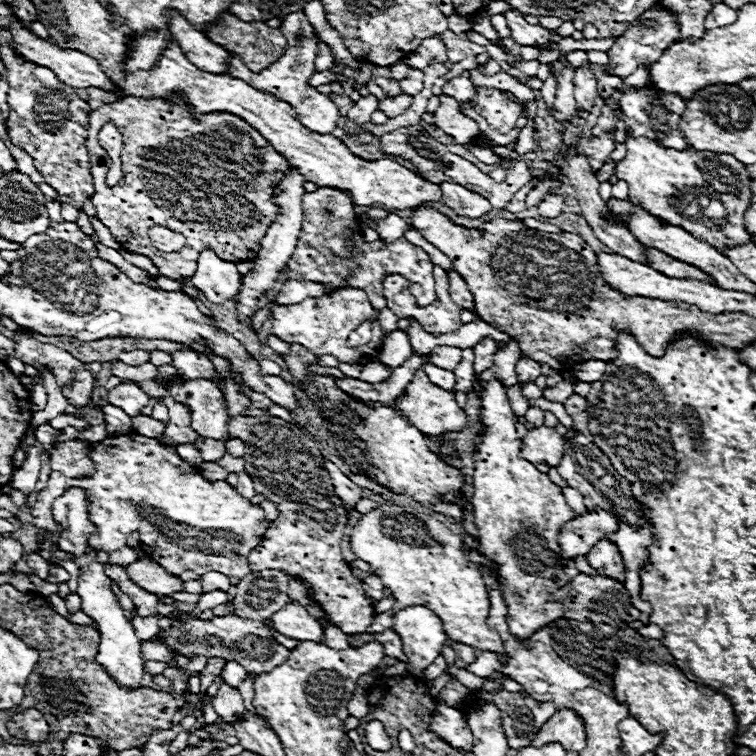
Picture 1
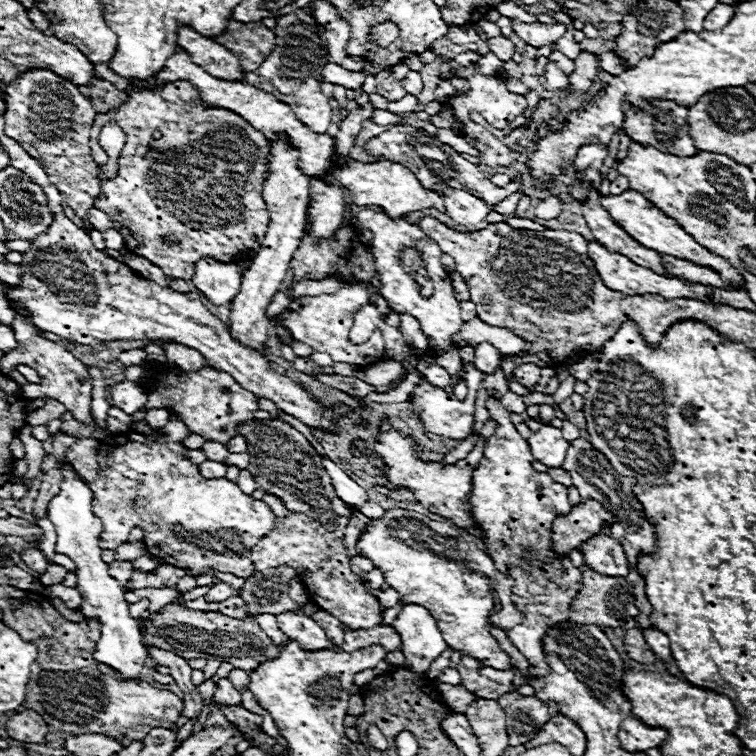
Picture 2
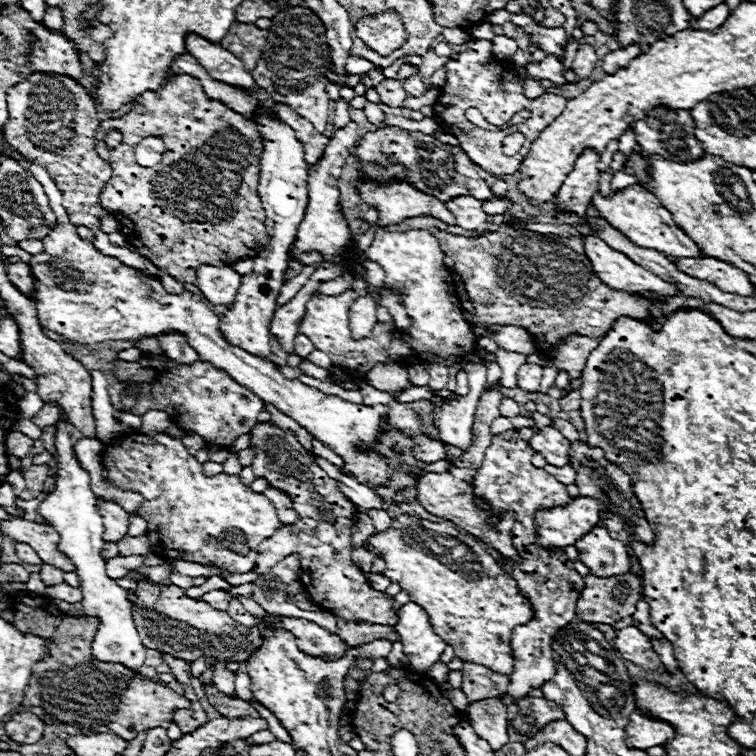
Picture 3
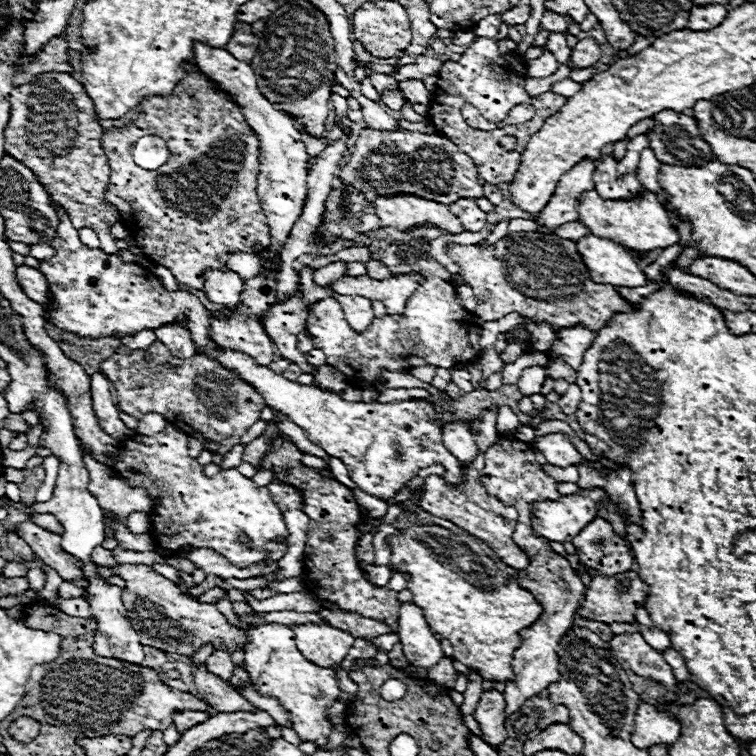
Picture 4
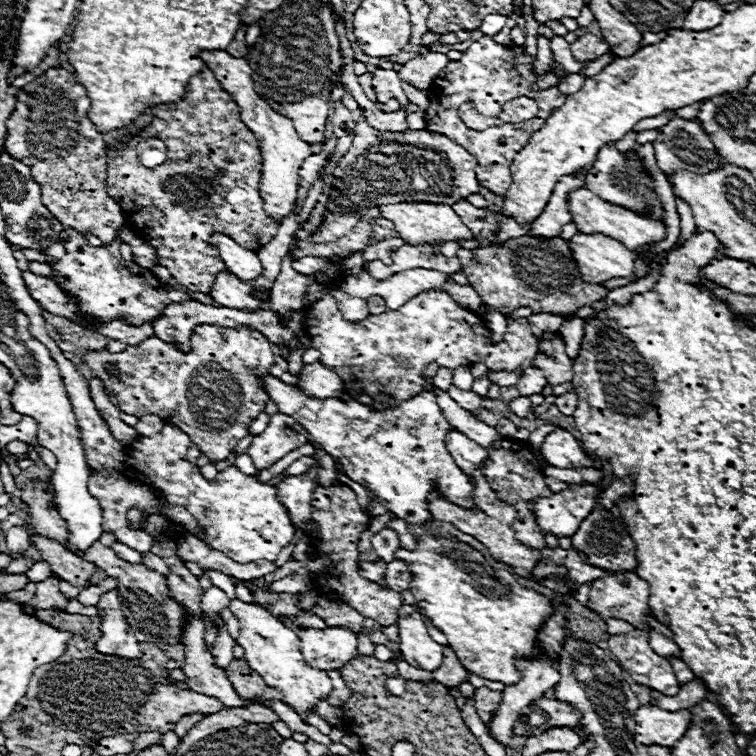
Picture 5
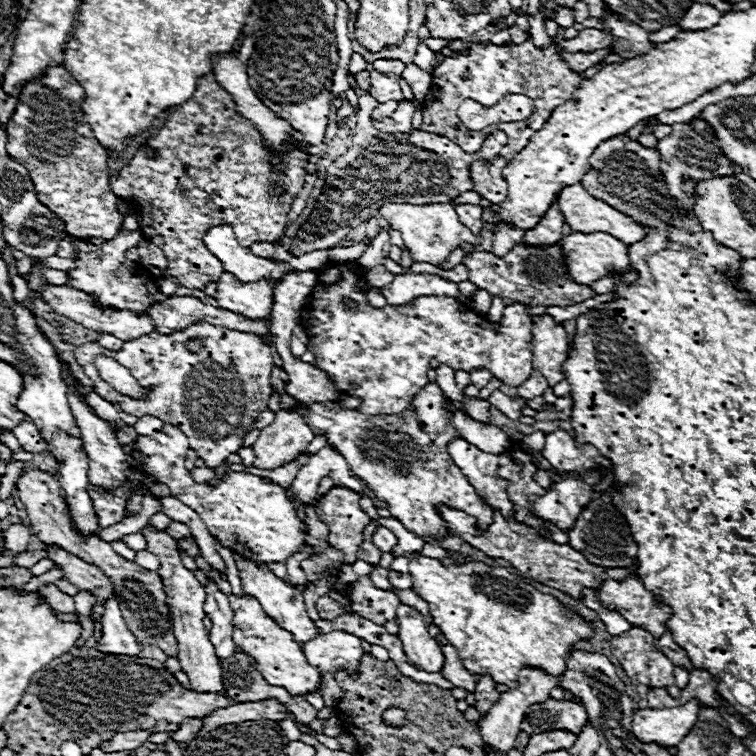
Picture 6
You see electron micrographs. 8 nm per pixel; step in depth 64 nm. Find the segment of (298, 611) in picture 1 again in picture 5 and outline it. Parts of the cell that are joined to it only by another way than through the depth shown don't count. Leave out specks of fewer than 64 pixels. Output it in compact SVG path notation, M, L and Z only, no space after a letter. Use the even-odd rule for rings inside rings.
M344 628L296 630L304 660L322 670L338 670L358 656L358 636Z

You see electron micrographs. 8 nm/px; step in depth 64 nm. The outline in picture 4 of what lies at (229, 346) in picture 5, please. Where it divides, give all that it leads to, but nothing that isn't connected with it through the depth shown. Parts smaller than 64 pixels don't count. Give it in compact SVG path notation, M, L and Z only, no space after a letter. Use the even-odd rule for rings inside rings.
M260 270L260 274L252 280L244 282L244 292L242 292L242 304L236 308L234 318L230 320L214 320L210 324L210 338L218 344L218 348L234 348L234 352L246 352L246 356L250 356L256 364L270 364L272 362L272 340L270 336L264 332L264 328L260 326L260 314L264 310L270 310L270 306L274 306L276 302L276 280L274 276L266 276L264 270ZM154 342L150 344L150 348L146 350L132 350L132 354L124 356L124 354L112 354L110 358L106 358L100 366L98 372L106 376L106 380L112 380L112 384L116 386L118 392L118 408L134 418L142 418L148 412L158 412L162 416L166 416L166 420L170 424L174 424L178 430L188 432L188 436L196 438L202 442L204 450L212 452L212 454L226 454L230 452L232 446L236 446L240 442L240 438L246 434L246 430L260 418L260 410L266 406L264 398L244 380L238 380L238 376L234 376L234 372L230 372L228 368L222 368L222 364L218 364L218 360L210 360L210 356L202 356L200 352L196 352L196 356L192 358L178 358L174 356L162 342Z

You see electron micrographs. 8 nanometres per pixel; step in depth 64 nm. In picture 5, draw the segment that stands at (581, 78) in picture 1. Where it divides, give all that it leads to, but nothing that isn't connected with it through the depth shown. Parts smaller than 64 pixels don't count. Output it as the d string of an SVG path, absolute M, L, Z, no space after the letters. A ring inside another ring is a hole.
M584 34L576 42L570 44L570 50L578 60L596 60L598 56L602 56L610 50L610 44L606 44L606 40L602 36Z

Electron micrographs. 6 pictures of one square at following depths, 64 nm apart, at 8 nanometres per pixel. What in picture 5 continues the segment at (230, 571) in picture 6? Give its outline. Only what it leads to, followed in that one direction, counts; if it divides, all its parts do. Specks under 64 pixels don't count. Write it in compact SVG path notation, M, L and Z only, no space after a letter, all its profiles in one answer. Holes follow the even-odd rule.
M231 577L231 580L233 582L235 582L235 591L236 591L236 596L238 599L244 601L244 602L248 602L248 603L252 603L252 604L257 604L257 602L255 602L252 594L249 592L249 589L246 588L243 585L243 581L242 580L238 580L234 577Z

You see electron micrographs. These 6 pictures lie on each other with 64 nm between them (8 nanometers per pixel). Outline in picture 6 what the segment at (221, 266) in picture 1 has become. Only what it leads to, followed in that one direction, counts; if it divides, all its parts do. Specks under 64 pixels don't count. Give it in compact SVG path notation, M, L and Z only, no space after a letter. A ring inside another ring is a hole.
M224 272L218 278L216 296L218 306L230 312L238 312L248 320L270 320L272 318L272 288L268 282L244 284L234 274Z

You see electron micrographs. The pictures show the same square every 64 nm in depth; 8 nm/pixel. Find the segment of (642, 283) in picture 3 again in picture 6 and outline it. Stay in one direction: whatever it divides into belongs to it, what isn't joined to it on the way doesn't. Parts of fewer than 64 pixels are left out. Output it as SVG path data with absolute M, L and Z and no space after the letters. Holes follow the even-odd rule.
M572 232L572 234L564 236L560 244L562 244L562 254L566 256L566 270L570 272L570 280L578 280L578 284L590 284L598 278L604 278L608 274L608 268L616 268L616 270L628 268L626 246L610 234Z

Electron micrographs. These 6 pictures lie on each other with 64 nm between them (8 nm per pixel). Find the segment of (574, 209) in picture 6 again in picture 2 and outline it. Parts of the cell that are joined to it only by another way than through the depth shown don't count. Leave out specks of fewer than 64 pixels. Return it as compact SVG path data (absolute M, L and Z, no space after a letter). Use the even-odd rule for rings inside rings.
M626 190L622 194L610 194L610 196L600 196L600 204L606 206L606 210L610 212L610 218L624 228L626 234L634 236L634 240L638 240L638 244L642 244L644 248L654 248L660 254L666 256L674 256L674 258L682 258L682 260L694 260L696 264L704 264L704 266L712 266L714 270L718 270L722 274L724 280L732 280L732 282L744 282L742 274L732 268L724 258L714 256L712 252L708 252L704 246L700 246L690 234L686 234L674 220L670 220L670 216L666 216L662 210L654 208L650 204L650 200L646 200L640 192L634 190Z

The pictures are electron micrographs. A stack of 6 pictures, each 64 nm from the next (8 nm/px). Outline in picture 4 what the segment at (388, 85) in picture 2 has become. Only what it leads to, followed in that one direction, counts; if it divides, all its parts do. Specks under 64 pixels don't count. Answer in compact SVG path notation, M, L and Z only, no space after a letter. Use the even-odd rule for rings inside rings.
M390 90L390 92L386 92L384 98L382 98L382 102L384 102L388 108L392 108L392 110L400 110L400 108L402 108L402 94L400 94L400 90Z

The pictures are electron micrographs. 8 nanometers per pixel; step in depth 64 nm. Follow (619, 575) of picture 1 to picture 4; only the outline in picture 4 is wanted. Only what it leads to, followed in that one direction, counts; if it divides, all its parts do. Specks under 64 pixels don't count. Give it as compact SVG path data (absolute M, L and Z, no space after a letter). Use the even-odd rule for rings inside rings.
M596 516L582 532L572 540L578 552L586 554L590 562L582 562L588 568L604 576L614 576L632 570L634 556L626 538L614 534L614 528L604 518Z

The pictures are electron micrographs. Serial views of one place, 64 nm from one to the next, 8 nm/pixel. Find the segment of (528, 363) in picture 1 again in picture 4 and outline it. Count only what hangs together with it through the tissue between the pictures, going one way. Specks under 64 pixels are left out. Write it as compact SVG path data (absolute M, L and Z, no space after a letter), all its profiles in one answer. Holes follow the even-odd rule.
M528 366L524 368L520 380L518 380L518 390L524 394L524 396L532 396L532 394L538 394L542 384L546 380L546 374L544 374L544 368L540 366Z

